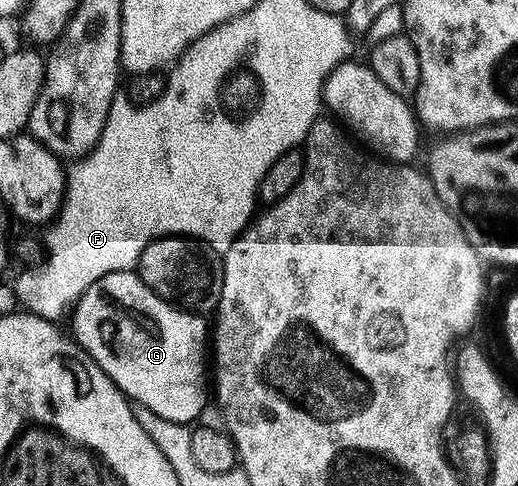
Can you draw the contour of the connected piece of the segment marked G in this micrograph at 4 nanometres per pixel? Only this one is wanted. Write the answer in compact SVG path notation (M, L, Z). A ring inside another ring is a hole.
M130 269L127 271L107 273L103 277L99 277L99 281L95 281L95 285L91 285L81 294L81 300L74 303L71 312L72 319L73 331L71 330L71 335L77 346L84 349L94 359L103 373L107 373L107 377L125 394L126 399L133 403L146 406L147 409L151 409L159 417L166 419L168 423L184 423L189 425L199 419L201 410L207 404L207 398L205 398L205 391L207 395L207 323L205 323L206 320L202 316L190 315L187 311L180 311L177 307L172 307L170 303L163 301L142 281L137 275L136 270Z

